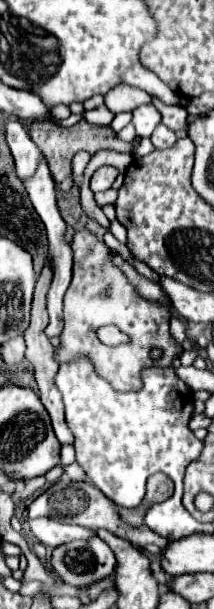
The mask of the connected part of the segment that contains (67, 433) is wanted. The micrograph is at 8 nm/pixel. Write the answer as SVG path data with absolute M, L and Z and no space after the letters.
M46 263L38 283L36 283L36 289L34 289L34 299L32 299L32 313L30 313L30 325L28 329L22 333L24 339L26 339L26 359L34 365L34 375L36 375L36 383L38 383L38 393L40 393L40 401L42 405L46 407L46 411L50 413L50 419L52 419L52 427L54 427L54 433L58 437L58 441L62 445L72 445L74 443L74 435L72 431L68 429L66 425L66 419L64 419L64 405L62 405L62 397L54 385L54 375L58 371L58 363L54 361L54 347L50 345L50 339L46 337L44 329L48 325L48 313L46 313L46 291L48 291L48 285L50 285L50 279L52 279L52 269L50 265Z

